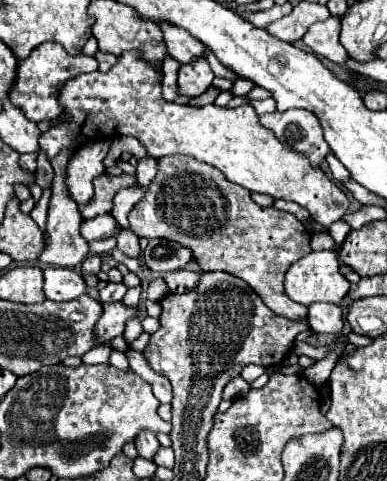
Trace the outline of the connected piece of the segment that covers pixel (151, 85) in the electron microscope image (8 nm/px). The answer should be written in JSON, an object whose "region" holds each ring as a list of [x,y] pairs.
{"region":[[[124,52],[122,58],[118,58],[116,66],[108,72],[90,72],[90,74],[80,74],[72,80],[68,80],[60,92],[60,104],[64,106],[64,114],[70,120],[62,122],[48,132],[40,136],[40,150],[48,154],[48,158],[54,158],[60,148],[82,148],[84,144],[90,144],[94,140],[102,138],[116,138],[116,136],[134,136],[138,138],[148,154],[154,158],[170,156],[170,154],[190,154],[214,168],[218,168],[230,182],[258,194],[268,194],[272,198],[282,198],[296,202],[304,206],[312,216],[314,222],[322,224],[328,228],[336,220],[340,220],[346,210],[348,210],[348,196],[342,192],[342,188],[332,182],[320,166],[310,166],[310,160],[306,154],[290,150],[286,144],[282,144],[270,130],[260,126],[258,114],[250,104],[238,106],[238,108],[220,108],[214,104],[208,104],[204,108],[194,108],[186,104],[174,104],[166,102],[162,98],[162,88],[160,88],[160,76],[158,72],[140,58],[140,52]]]}

